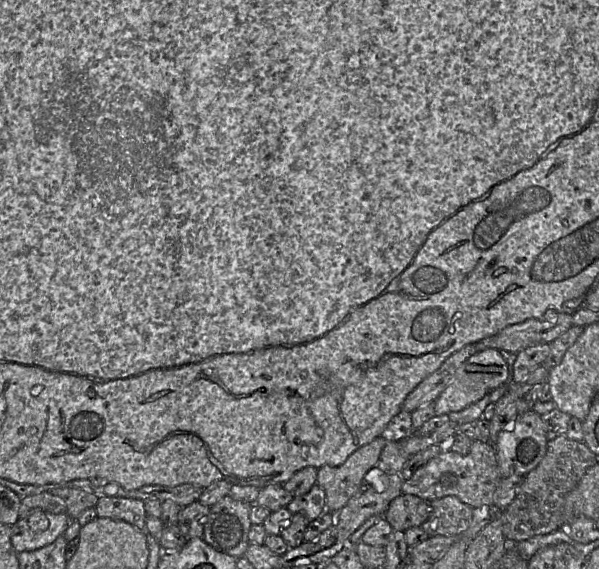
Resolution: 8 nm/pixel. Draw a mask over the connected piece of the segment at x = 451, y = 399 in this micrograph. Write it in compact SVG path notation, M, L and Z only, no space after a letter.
M484 349L470 356L459 366L451 382L434 401L436 416L460 411L479 401L491 390L506 384L507 369L505 354L498 349Z

